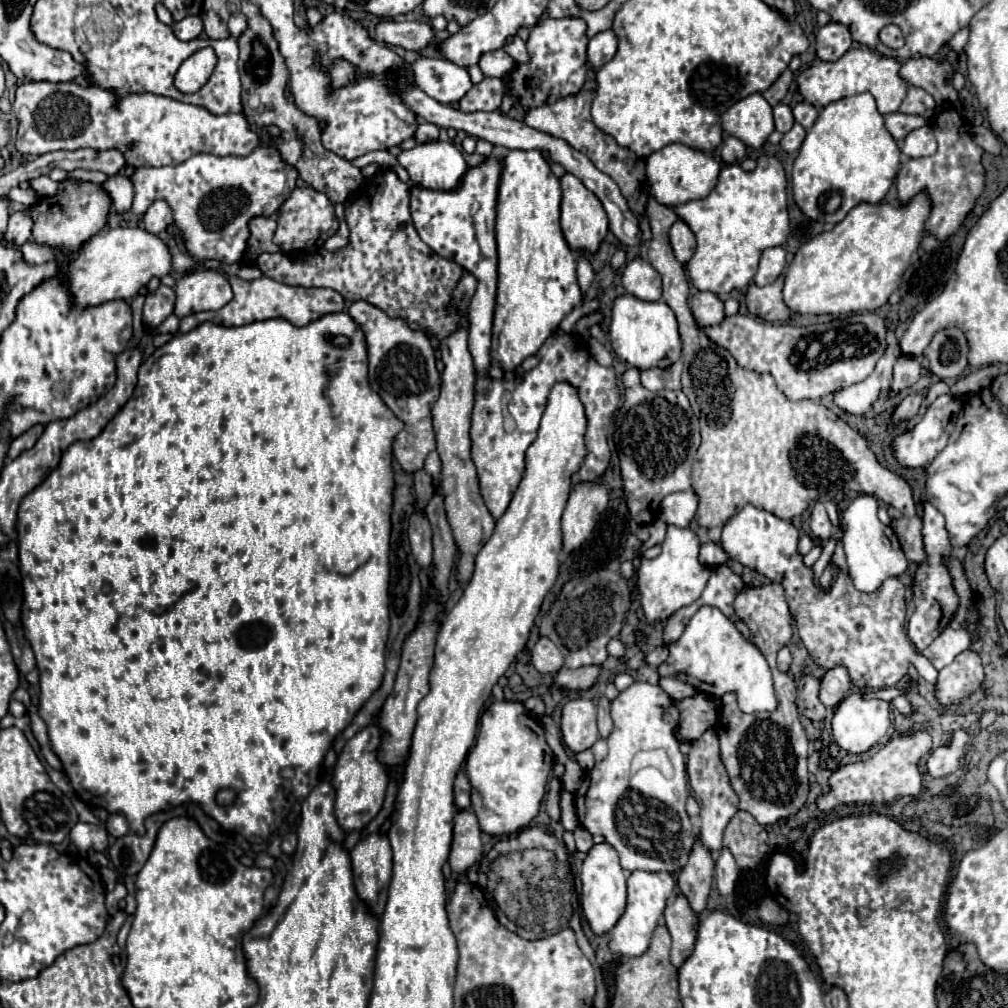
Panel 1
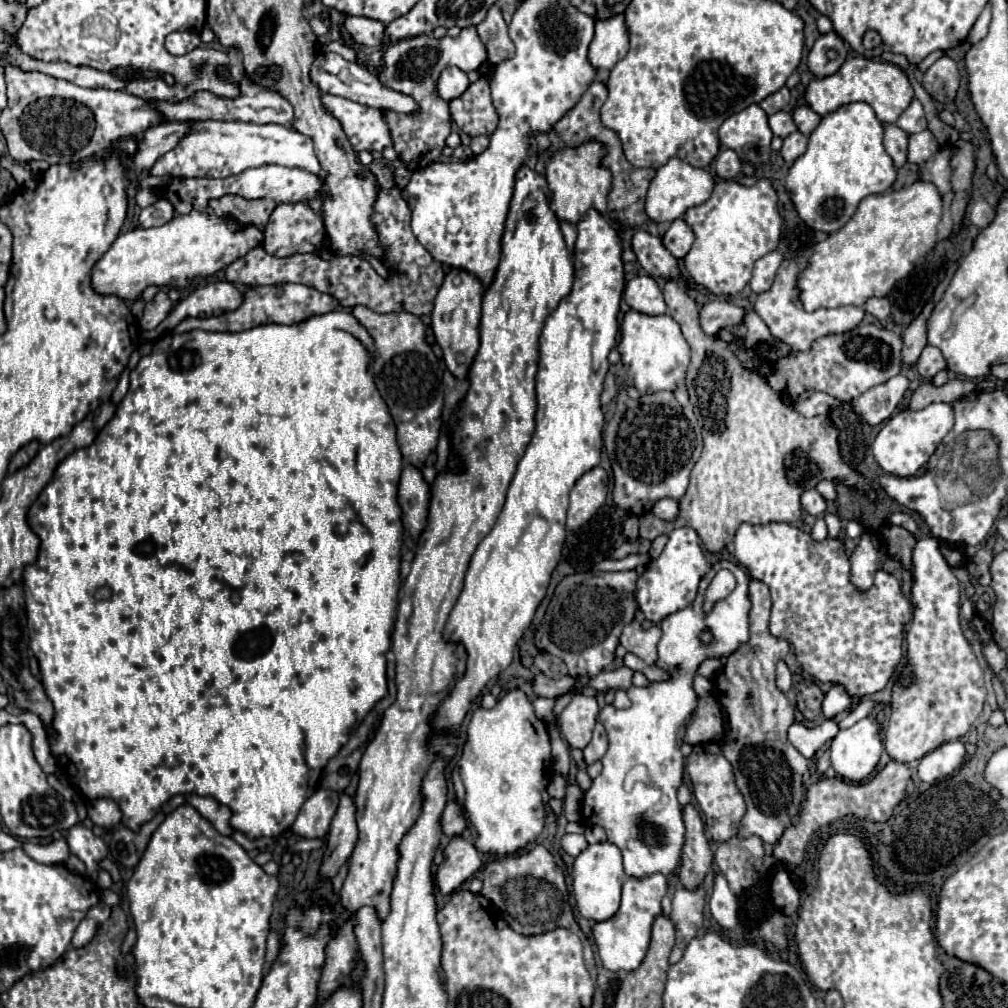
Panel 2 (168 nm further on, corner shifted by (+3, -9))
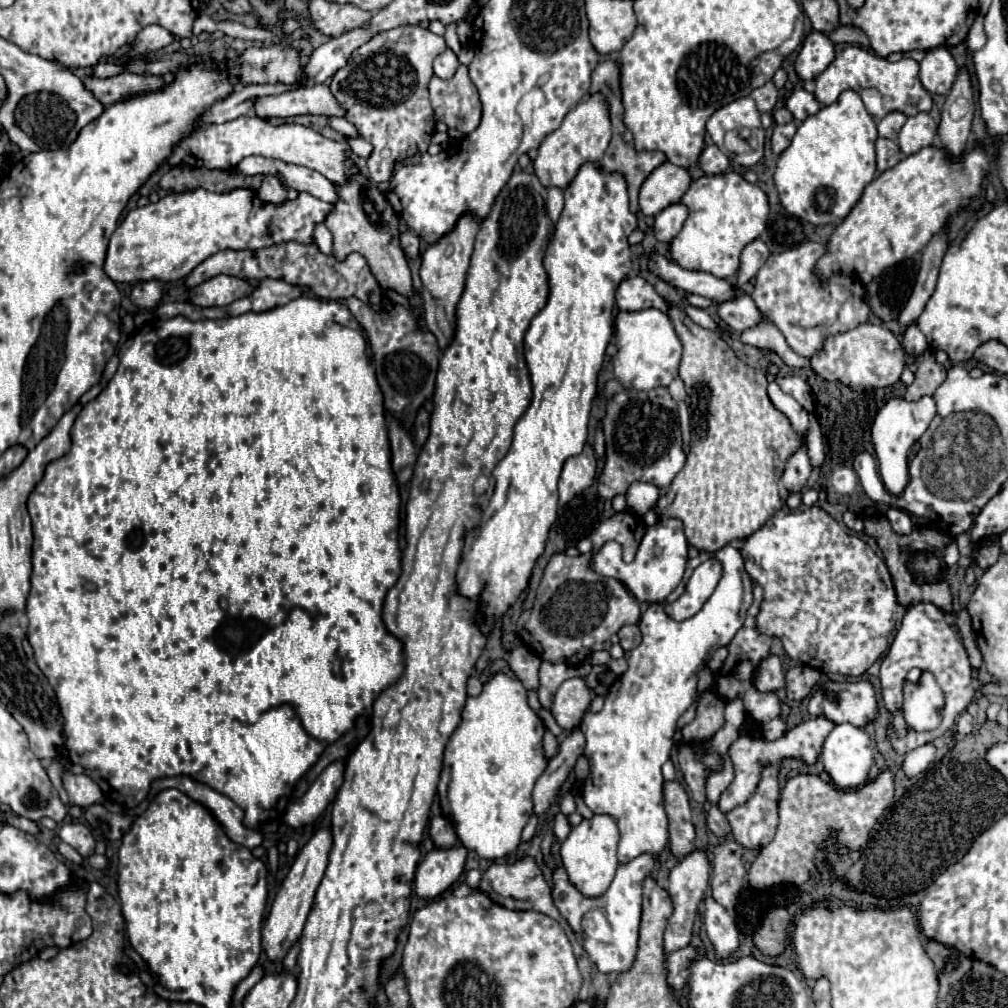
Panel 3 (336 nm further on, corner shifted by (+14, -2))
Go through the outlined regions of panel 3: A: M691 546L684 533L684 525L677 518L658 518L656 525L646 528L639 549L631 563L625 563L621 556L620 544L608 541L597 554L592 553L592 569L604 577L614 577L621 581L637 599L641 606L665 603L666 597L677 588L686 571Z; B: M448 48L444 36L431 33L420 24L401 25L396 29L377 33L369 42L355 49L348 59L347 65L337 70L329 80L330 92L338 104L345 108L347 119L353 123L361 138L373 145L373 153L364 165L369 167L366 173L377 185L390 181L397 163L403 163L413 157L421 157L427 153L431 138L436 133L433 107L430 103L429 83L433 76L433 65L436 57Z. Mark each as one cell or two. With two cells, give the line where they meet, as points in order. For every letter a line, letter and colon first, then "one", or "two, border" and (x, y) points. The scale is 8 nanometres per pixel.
A: one
B: one

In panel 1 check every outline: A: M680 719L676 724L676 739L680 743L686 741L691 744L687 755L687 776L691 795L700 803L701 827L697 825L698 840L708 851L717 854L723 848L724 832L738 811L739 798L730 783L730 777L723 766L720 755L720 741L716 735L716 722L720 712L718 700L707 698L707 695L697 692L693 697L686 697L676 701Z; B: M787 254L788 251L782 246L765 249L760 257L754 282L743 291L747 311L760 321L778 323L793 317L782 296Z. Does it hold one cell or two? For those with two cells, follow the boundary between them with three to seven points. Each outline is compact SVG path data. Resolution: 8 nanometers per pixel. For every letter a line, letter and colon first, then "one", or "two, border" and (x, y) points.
A: two, border (714, 729), (705, 730), (690, 743)
B: two, border (782, 275), (764, 286), (758, 286), (753, 282)

